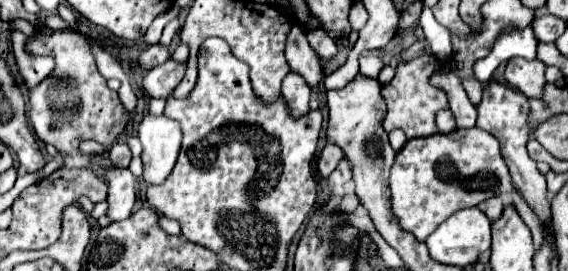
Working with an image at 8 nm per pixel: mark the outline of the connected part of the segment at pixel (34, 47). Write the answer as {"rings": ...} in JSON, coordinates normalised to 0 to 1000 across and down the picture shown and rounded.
{"rings":[[[86,114],[69,122],[51,144],[48,181],[55,196],[90,203],[97,218],[97,269],[65,314],[55,351],[55,410],[51,439],[62,476],[62,498],[79,528],[90,528],[114,572],[114,616],[153,616],[157,579],[139,565],[139,535],[146,520],[165,517],[176,524],[178,506],[210,498],[224,469],[224,417],[213,387],[202,336],[188,321],[185,284],[171,262],[167,210],[160,196],[157,151],[132,114]]]}

